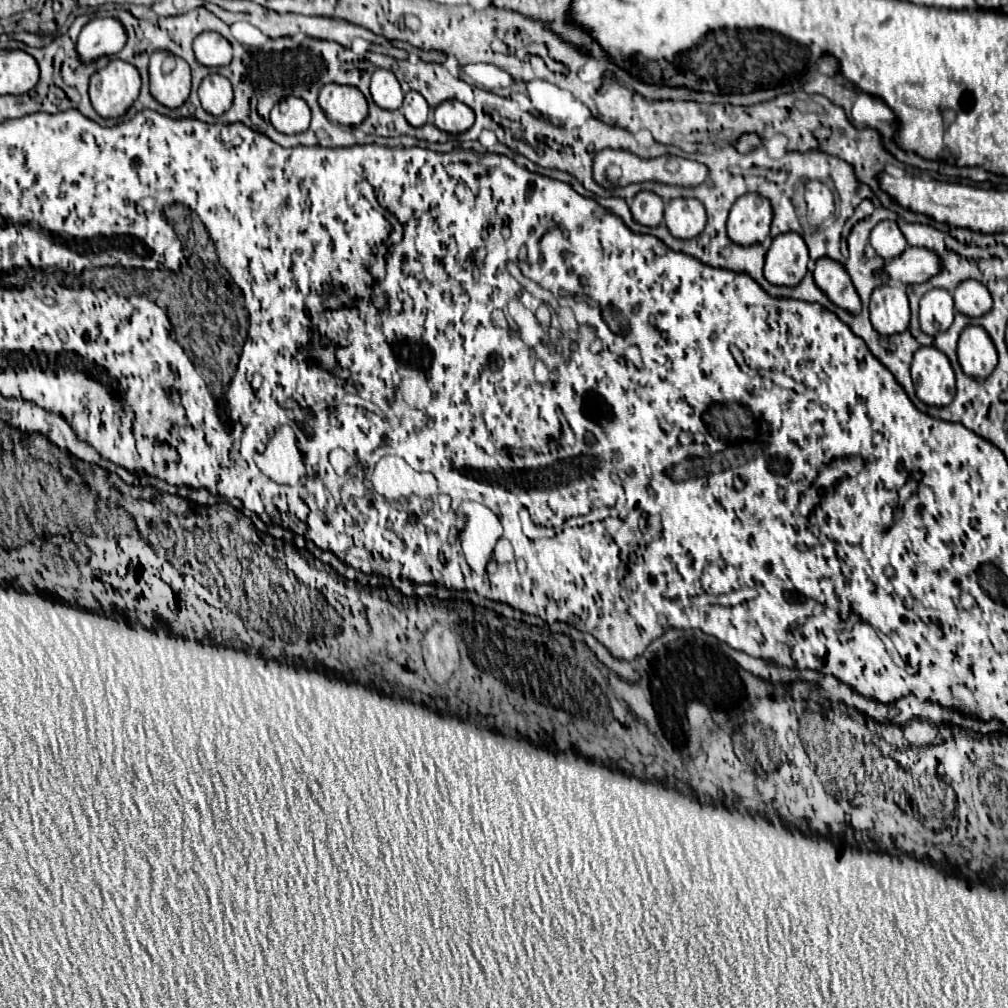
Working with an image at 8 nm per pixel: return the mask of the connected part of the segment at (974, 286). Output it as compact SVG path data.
M963 281L955 291L955 309L967 317L981 317L991 309L991 295L979 281Z

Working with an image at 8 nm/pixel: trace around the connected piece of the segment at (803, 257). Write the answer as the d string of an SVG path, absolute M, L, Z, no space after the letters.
M783 233L773 239L767 255L763 275L771 285L799 285L807 273L809 253L801 235Z

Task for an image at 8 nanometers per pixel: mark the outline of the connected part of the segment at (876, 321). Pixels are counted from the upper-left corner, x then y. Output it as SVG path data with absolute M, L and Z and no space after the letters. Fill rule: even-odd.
M879 285L871 295L871 323L879 335L903 333L909 325L909 301L903 285Z

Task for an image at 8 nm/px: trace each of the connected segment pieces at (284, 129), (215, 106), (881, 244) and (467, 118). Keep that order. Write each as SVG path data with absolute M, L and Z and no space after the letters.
M287 97L271 109L273 127L285 135L303 133L309 127L309 121L311 111L307 109L307 103L299 97Z
M219 73L207 75L199 87L199 99L201 99L201 107L207 113L215 117L223 115L233 103L233 89L229 79L225 79Z
M895 221L877 223L869 235L869 245L885 261L891 257L899 257L899 253L903 253L903 249L907 249L907 241Z
M443 101L443 105L439 105L433 111L433 123L445 133L453 133L453 135L465 133L467 129L471 129L473 121L475 115L461 101Z

